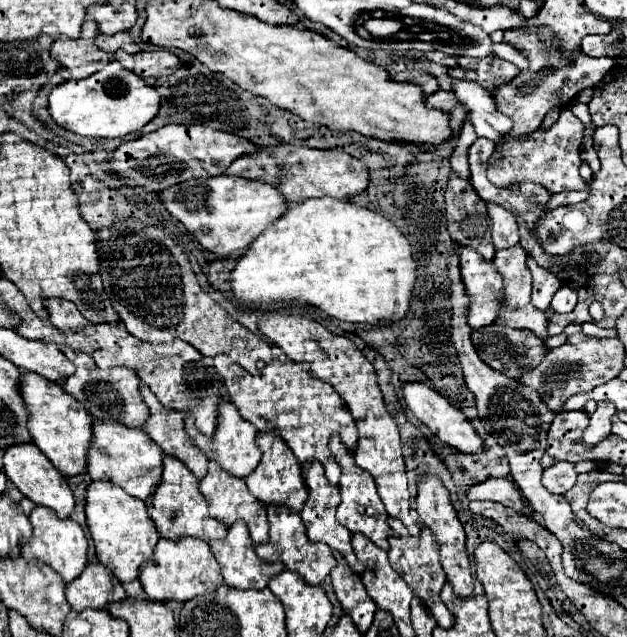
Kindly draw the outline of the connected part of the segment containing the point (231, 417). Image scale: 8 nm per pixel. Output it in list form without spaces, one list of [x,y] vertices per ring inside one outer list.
[[[227,400],[221,402],[221,408],[219,408],[219,424],[217,424],[217,432],[213,438],[205,438],[193,424],[193,416],[185,416],[185,432],[189,434],[189,438],[193,440],[193,444],[205,452],[205,456],[209,460],[215,460],[223,470],[227,470],[229,474],[237,476],[237,478],[247,478],[259,464],[261,460],[261,452],[255,444],[255,436],[257,436],[257,430],[247,424],[247,420],[243,420],[239,414],[237,414],[237,408],[233,404],[229,404]]]

